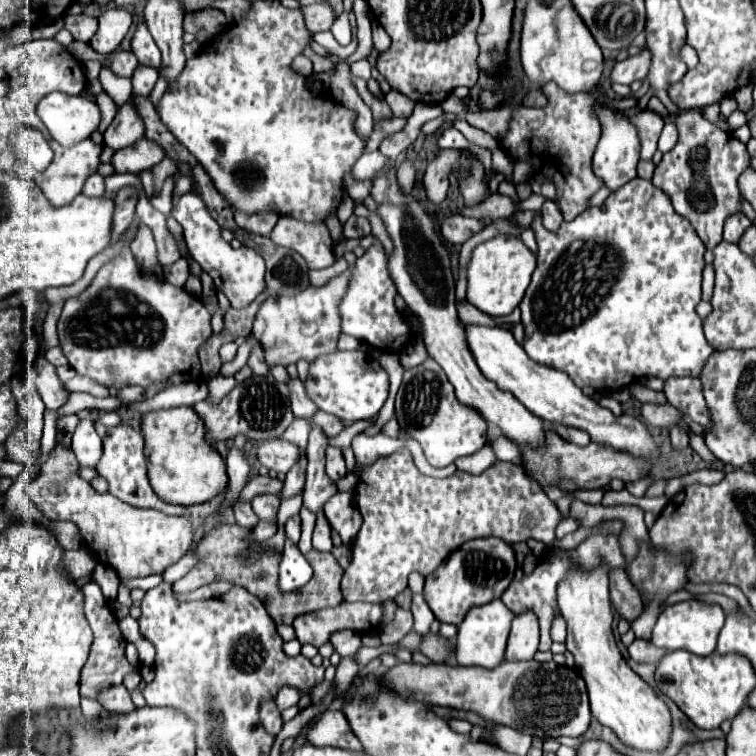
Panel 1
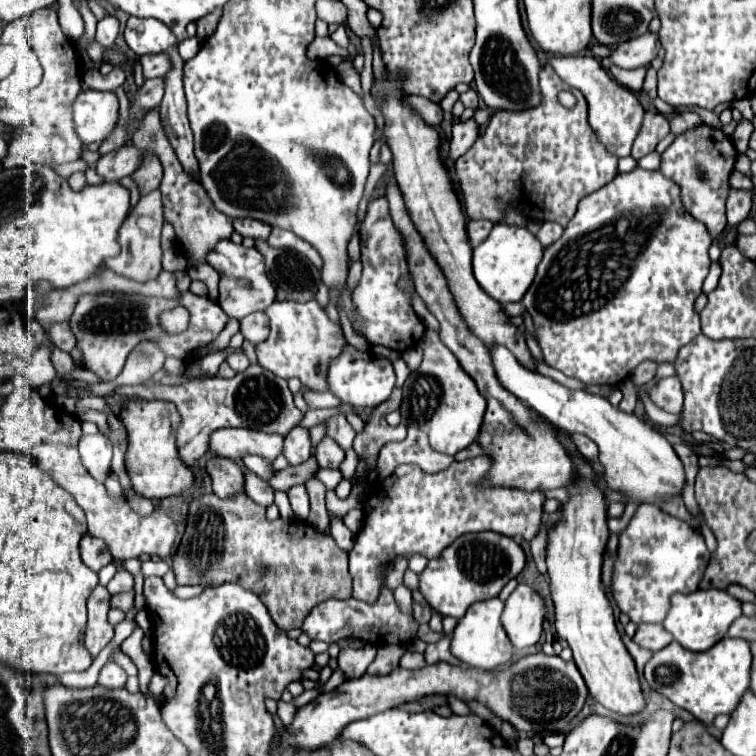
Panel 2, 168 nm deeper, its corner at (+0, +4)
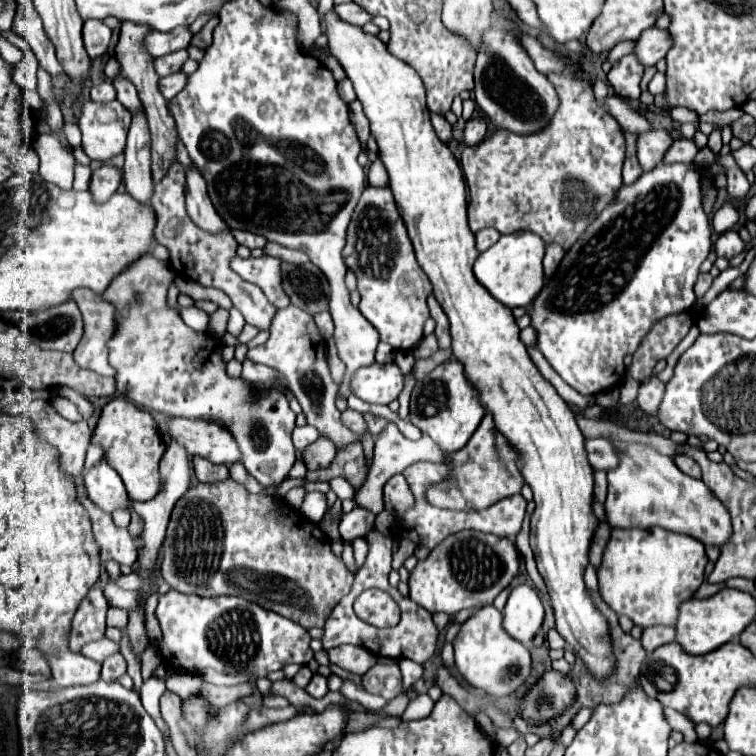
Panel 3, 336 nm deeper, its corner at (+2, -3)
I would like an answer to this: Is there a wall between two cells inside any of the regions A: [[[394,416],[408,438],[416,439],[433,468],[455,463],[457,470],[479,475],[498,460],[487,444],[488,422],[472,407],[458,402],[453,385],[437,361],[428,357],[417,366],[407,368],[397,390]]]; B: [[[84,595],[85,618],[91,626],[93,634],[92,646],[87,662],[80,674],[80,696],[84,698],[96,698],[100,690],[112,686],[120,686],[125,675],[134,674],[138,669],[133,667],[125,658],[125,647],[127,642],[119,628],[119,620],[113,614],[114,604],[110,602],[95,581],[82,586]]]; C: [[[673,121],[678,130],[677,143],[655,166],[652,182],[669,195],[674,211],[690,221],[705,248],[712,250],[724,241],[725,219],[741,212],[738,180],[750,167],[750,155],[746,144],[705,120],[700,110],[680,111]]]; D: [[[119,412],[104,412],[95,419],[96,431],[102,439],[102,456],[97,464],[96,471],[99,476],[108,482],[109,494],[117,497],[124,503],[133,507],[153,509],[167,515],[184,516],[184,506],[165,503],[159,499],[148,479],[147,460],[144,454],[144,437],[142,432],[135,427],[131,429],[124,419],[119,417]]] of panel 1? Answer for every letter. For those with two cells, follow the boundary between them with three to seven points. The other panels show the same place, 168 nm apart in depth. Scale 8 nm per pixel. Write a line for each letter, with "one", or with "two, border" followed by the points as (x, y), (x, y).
A: two, border (486, 442), (479, 450), (458, 457), (454, 462)
B: one
C: one
D: two, border (123, 422), (115, 425), (95, 424)

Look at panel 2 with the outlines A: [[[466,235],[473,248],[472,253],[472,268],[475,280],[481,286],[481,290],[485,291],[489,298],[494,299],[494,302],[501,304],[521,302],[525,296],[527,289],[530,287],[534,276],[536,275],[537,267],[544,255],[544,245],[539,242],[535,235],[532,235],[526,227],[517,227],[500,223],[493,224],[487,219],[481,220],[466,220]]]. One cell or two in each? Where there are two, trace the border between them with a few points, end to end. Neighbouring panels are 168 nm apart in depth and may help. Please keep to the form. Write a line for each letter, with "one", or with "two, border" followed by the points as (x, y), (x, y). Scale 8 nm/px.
A: two, border (494, 224), (487, 236), (473, 248)

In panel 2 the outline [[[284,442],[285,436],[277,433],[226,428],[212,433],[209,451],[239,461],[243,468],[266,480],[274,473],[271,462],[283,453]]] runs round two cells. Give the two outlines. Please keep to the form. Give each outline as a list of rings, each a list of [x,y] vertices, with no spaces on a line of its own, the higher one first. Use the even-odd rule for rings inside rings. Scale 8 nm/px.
[[[226,428],[215,431],[210,439],[210,452],[214,456],[241,461],[246,454],[258,455],[273,462],[284,450],[285,436],[277,433]]]
[[[246,454],[240,461],[243,468],[247,468],[248,471],[257,474],[261,479],[266,480],[268,476],[274,473],[271,462],[266,462],[266,459],[258,457],[258,455]]]

